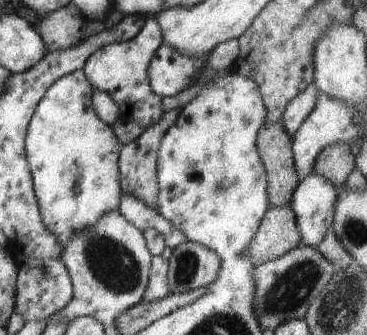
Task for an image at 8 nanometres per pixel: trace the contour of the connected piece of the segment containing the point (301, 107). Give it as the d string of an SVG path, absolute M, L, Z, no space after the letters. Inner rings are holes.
M313 84L295 99L292 99L292 102L286 107L280 123L282 123L290 137L293 137L298 132L300 125L304 123L306 117L314 111L313 108L316 106L320 93Z

